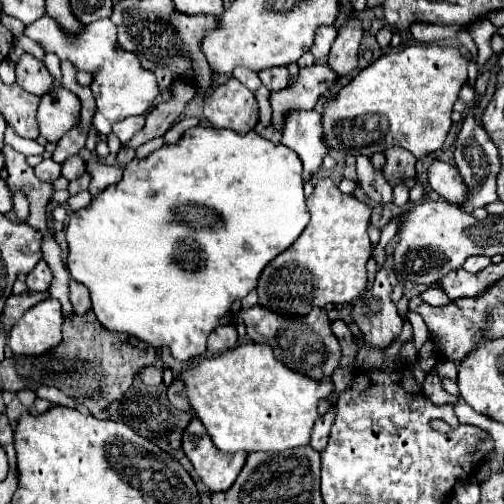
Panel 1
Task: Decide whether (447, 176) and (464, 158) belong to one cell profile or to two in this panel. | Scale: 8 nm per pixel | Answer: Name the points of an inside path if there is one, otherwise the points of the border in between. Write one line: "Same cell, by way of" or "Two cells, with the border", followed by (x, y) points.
Two cells, with the border (455, 166), (456, 170), (461, 174), (463, 185), (465, 185), (466, 187), (465, 201), (463, 201), (463, 203), (461, 204), (458, 204)

